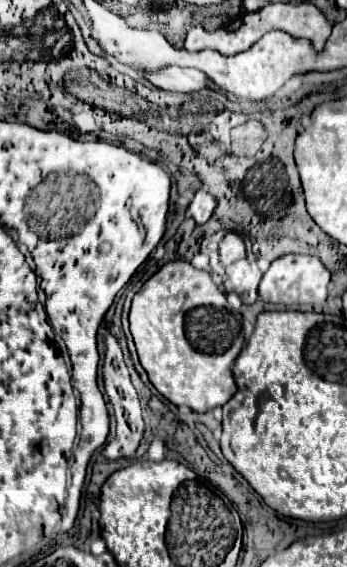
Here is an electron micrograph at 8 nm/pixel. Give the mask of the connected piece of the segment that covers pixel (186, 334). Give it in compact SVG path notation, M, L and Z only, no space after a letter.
M185 260L167 262L135 294L129 312L129 322L139 362L147 372L151 384L169 402L173 402L175 406L187 406L195 412L207 412L215 406L223 406L233 398L237 386L231 368L245 344L245 336L241 330L241 320L231 312L227 296L211 280L209 272L197 270Z

